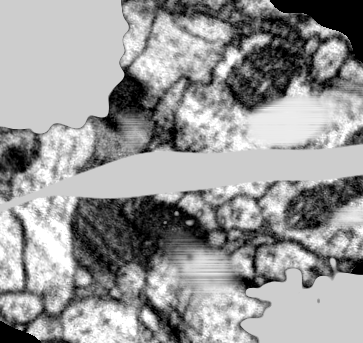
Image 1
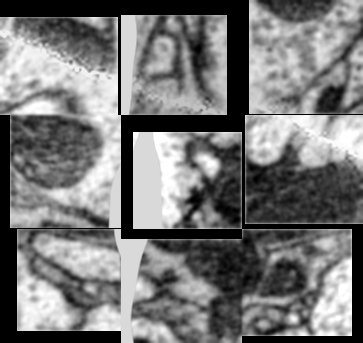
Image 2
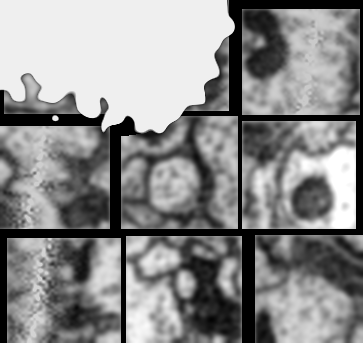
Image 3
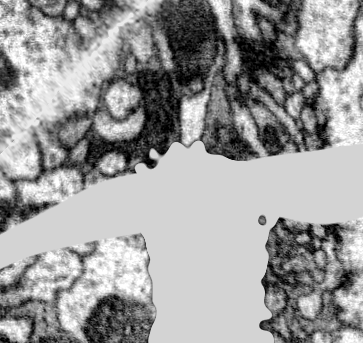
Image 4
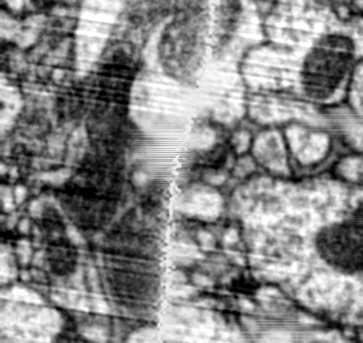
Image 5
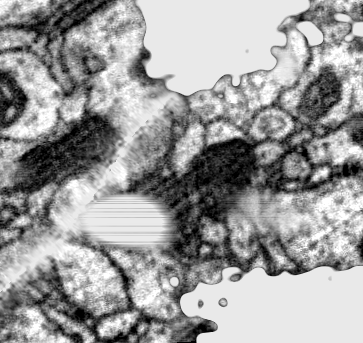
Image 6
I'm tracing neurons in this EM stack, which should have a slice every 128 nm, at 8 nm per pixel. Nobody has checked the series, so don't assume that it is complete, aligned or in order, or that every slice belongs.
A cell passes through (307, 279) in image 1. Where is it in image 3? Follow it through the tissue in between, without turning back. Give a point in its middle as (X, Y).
(174, 183)

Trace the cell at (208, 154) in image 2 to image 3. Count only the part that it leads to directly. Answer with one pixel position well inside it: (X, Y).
(186, 284)

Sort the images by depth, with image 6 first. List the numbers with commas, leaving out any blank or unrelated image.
6, 1, 2, 5, 4, 3

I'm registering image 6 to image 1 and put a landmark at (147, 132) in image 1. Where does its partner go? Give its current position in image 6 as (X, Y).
(165, 126)

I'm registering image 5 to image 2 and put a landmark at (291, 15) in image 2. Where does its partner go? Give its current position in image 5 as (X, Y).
(328, 242)

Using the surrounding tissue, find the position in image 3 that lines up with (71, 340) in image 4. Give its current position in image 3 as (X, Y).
(280, 144)

